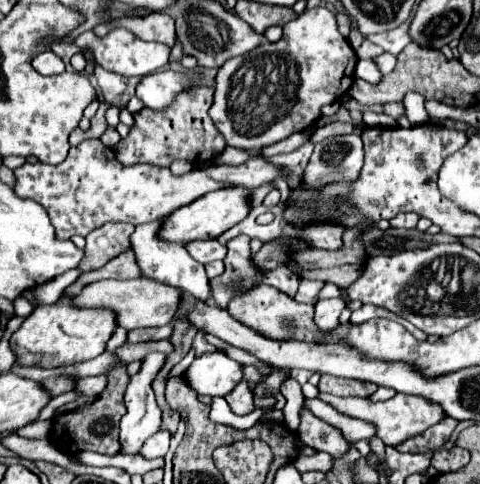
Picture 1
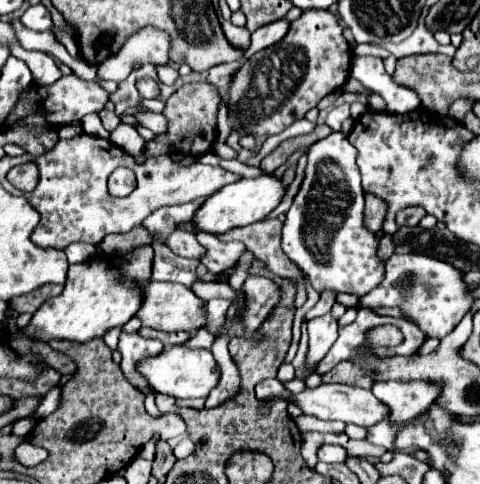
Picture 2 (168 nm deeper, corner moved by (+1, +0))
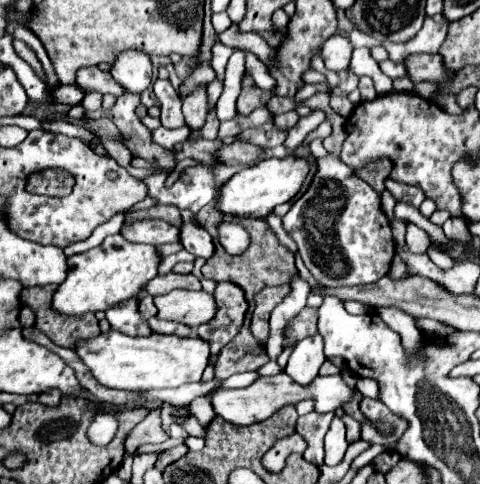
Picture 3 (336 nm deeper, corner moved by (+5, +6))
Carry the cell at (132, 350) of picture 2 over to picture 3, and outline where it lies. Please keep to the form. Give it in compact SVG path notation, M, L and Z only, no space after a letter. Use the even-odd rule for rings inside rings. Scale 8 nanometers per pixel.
M128 300L128 304L120 304L120 308L110 308L106 312L106 320L110 326L126 336L148 336L152 330L138 314L138 300Z

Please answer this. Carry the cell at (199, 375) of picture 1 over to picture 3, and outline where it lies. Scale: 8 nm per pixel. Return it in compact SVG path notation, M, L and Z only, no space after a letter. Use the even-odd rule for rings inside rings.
M116 330L92 340L82 340L76 346L76 352L100 384L120 390L178 388L182 384L200 382L210 356L208 342L198 336L180 338L174 334L150 334L146 338L130 338Z

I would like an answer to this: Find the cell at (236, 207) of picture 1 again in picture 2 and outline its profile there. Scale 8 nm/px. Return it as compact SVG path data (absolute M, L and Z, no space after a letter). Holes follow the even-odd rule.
M262 174L262 176L256 176L256 178L238 180L238 182L232 182L224 188L220 188L216 194L212 194L202 204L202 208L194 214L192 222L202 232L224 234L232 228L248 226L248 224L254 224L254 222L266 218L282 202L284 192L286 192L286 186L282 184L282 178L276 178L274 174Z

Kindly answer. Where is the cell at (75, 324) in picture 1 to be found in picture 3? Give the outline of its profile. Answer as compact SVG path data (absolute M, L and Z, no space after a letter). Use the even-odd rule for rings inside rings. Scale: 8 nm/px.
M122 234L108 236L100 246L84 254L74 254L68 260L68 276L58 286L52 298L52 310L66 316L82 316L106 312L124 300L138 298L146 284L156 278L160 256L150 244L128 242Z

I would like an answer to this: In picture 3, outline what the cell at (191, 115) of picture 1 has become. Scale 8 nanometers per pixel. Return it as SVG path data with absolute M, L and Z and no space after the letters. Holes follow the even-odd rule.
M208 62L200 64L200 66L182 82L182 86L180 86L180 98L186 98L188 94L192 94L194 90L198 90L200 86L208 86L214 78L216 78L214 68L212 68Z

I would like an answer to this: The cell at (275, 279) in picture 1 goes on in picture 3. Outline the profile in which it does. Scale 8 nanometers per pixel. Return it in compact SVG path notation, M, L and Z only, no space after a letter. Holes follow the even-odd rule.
M218 282L214 298L218 304L216 316L210 322L198 326L196 332L202 340L208 340L212 354L218 354L238 336L248 310L248 302L244 290L234 282Z

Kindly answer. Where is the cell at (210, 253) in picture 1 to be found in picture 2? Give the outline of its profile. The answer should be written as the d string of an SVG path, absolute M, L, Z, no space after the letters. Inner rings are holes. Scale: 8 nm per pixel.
M174 230L166 240L164 244L178 256L184 256L184 258L194 258L198 260L202 254L204 254L204 248L196 242L196 236L192 232L184 232L184 230Z

